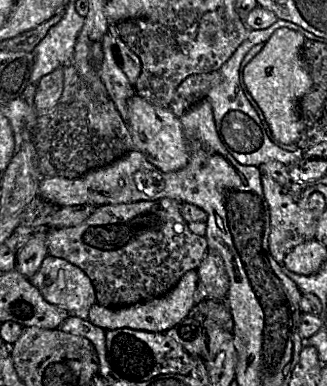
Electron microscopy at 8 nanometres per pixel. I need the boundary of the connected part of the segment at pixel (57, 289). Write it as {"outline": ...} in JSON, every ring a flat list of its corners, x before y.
{"outline":[[47,255,30,281,47,302,65,309,70,316,87,319,90,308,97,303,90,278,62,258]]}

